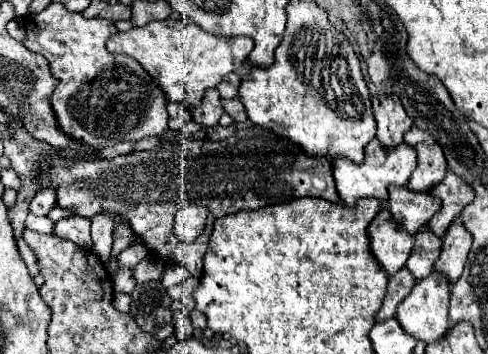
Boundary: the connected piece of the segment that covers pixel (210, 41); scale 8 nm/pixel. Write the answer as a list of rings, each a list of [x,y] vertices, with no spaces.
[[[170,16],[168,20],[148,22],[142,28],[116,32],[108,40],[112,54],[128,54],[138,60],[164,90],[166,98],[184,106],[198,106],[208,88],[216,88],[226,74],[236,72],[246,62],[252,46],[254,42],[248,36],[218,38],[184,16]]]

